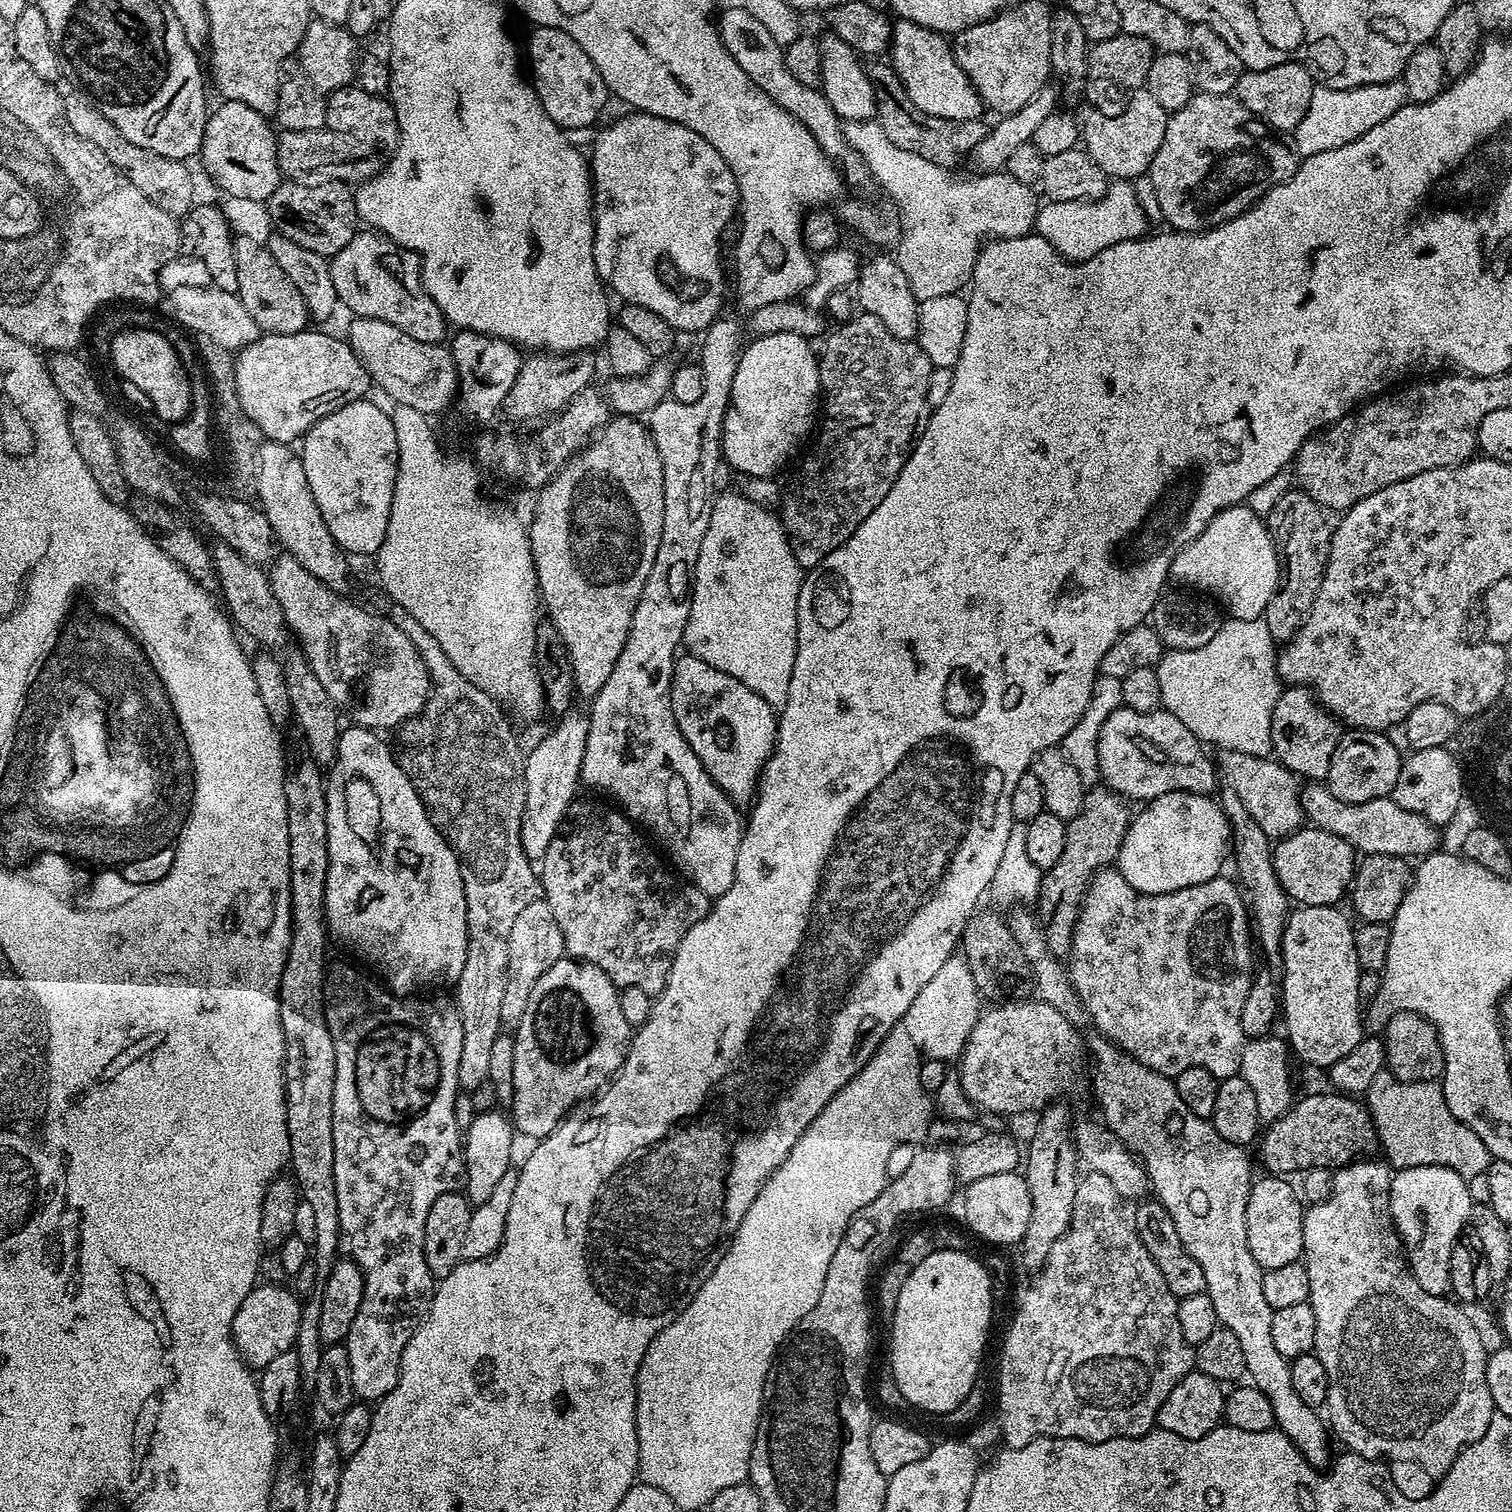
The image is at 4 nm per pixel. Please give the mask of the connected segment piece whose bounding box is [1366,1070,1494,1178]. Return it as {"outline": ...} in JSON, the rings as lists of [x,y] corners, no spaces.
{"outline":[[[1385,1070],[1370,1082],[1366,1107],[1376,1126],[1379,1147],[1393,1169],[1410,1166],[1446,1166],[1459,1176],[1470,1177],[1488,1171],[1492,1157],[1482,1138],[1452,1116],[1439,1083],[1404,1084]]]}

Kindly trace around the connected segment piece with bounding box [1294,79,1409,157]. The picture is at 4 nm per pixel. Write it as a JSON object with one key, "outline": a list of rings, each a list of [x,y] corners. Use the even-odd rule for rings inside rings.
{"outline":[[[1403,79],[1367,84],[1346,90],[1334,90],[1323,86],[1313,87],[1310,94],[1310,106],[1298,122],[1294,133],[1294,148],[1301,157],[1322,154],[1322,150],[1338,150],[1338,146],[1346,146],[1346,142],[1354,142],[1366,134],[1366,130],[1374,130],[1374,126],[1382,126],[1386,118],[1398,114],[1404,104],[1409,103]]]}

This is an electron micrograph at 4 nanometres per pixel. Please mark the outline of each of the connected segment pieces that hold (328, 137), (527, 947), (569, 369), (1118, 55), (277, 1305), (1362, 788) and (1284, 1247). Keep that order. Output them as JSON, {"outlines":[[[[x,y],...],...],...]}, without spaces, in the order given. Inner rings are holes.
{"outlines":[[[[327,126],[316,130],[283,130],[276,137],[276,149],[281,177],[302,186],[318,186],[331,180],[356,186],[376,175],[382,167],[381,157],[369,144],[358,142],[358,138],[350,138]]],[[[534,898],[530,906],[525,906],[518,914],[514,926],[510,930],[508,943],[508,969],[506,970],[506,991],[502,993],[502,1014],[500,1023],[504,1026],[515,1026],[522,1022],[522,1014],[526,1014],[526,1002],[530,1002],[530,990],[534,990],[534,982],[550,970],[559,960],[565,959],[562,930],[558,930],[558,922],[554,913],[543,898]]],[[[543,350],[533,351],[523,357],[518,378],[514,378],[514,386],[510,394],[504,399],[503,415],[508,415],[514,423],[520,424],[523,420],[540,420],[551,417],[559,412],[565,404],[571,402],[580,391],[593,383],[592,375],[596,372],[596,360],[591,351],[583,352],[546,352]]],[[[1125,32],[1093,43],[1088,50],[1088,65],[1082,85],[1082,93],[1092,103],[1091,107],[1095,111],[1109,114],[1121,112],[1128,97],[1147,85],[1153,55],[1152,44],[1146,42],[1146,38],[1138,38]]],[[[267,1282],[257,1283],[242,1298],[242,1306],[238,1306],[238,1314],[234,1314],[232,1323],[232,1341],[235,1342],[245,1364],[253,1370],[267,1366],[278,1354],[293,1351],[298,1334],[300,1309],[302,1300],[291,1287]]],[[[1369,728],[1345,731],[1334,750],[1334,758],[1330,758],[1330,774],[1326,781],[1330,794],[1342,798],[1344,804],[1391,797],[1394,782],[1398,782],[1401,759],[1402,753],[1394,748],[1384,732],[1371,732]]],[[[1264,1174],[1264,1177],[1253,1179],[1250,1198],[1246,1202],[1246,1242],[1250,1246],[1250,1254],[1254,1254],[1254,1262],[1265,1270],[1286,1266],[1289,1262],[1300,1260],[1304,1254],[1302,1242],[1302,1226],[1304,1225],[1305,1205],[1295,1187],[1287,1184],[1285,1177],[1280,1174]]]]}

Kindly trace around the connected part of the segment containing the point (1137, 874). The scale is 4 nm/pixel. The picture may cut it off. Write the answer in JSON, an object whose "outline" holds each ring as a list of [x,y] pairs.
{"outline":[[[1171,792],[1147,801],[1140,813],[1133,815],[1122,838],[1114,867],[1117,872],[1142,894],[1170,894],[1186,886],[1198,886],[1198,882],[1210,882],[1221,875],[1226,857],[1230,852],[1229,825],[1226,814],[1211,795],[1203,792]]]}

